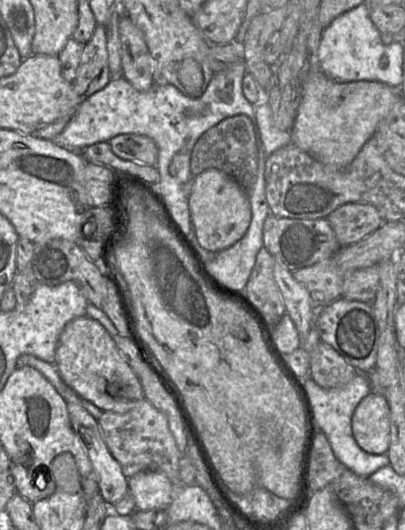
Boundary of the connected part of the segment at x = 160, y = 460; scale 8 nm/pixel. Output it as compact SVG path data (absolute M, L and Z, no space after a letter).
M143 398L125 413L103 411L97 421L110 453L120 464L126 478L141 471L155 470L164 473L173 486L181 485L179 478L181 453L169 429L167 417L149 401Z

